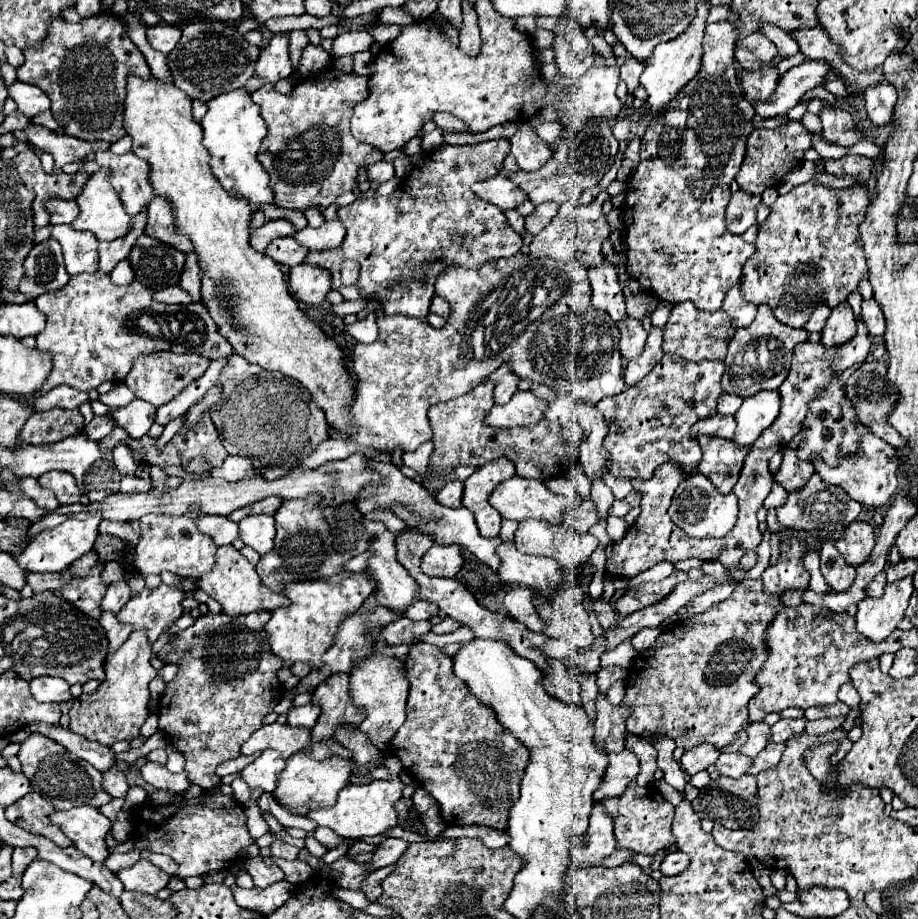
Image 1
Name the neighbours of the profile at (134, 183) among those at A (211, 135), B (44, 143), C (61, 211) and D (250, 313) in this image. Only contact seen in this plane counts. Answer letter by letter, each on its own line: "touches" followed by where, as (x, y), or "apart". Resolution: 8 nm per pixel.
A: apart
B: touches (101, 149)
C: apart
D: touches (149, 169)

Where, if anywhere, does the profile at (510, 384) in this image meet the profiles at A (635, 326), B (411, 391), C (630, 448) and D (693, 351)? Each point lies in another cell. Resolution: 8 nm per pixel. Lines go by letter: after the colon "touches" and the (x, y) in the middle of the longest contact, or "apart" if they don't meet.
A: apart
B: touches (510, 369)
C: apart
D: apart

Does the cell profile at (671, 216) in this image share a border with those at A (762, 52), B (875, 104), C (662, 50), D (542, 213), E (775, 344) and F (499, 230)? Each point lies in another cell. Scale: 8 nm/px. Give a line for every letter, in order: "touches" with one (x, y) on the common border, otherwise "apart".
A: touches (734, 53)
B: apart
C: touches (690, 78)
D: apart
E: apart
F: apart

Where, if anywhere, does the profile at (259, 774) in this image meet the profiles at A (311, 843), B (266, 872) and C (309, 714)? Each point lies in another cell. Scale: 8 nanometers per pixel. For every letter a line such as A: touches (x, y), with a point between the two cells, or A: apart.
A: apart
B: apart
C: apart

